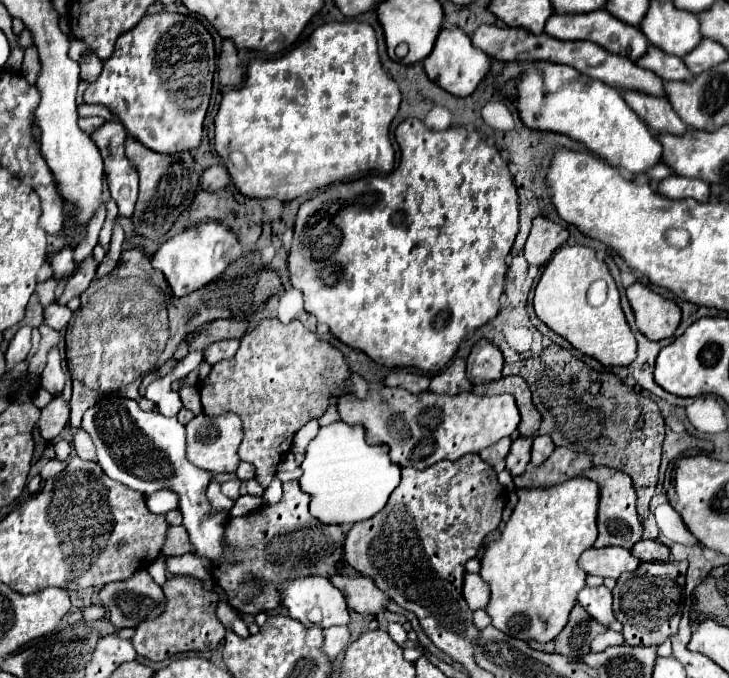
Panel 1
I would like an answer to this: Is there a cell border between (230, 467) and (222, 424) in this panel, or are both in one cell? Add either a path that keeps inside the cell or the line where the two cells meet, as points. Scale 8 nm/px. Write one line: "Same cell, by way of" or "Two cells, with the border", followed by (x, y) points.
Same cell, by way of (227, 446)

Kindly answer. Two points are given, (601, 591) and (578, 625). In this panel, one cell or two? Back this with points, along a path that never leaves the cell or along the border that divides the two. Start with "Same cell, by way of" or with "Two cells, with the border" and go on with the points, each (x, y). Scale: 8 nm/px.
Two cells, with the border (578, 602), (591, 617), (595, 618), (595, 621), (605, 625), (605, 627), (609, 627)

